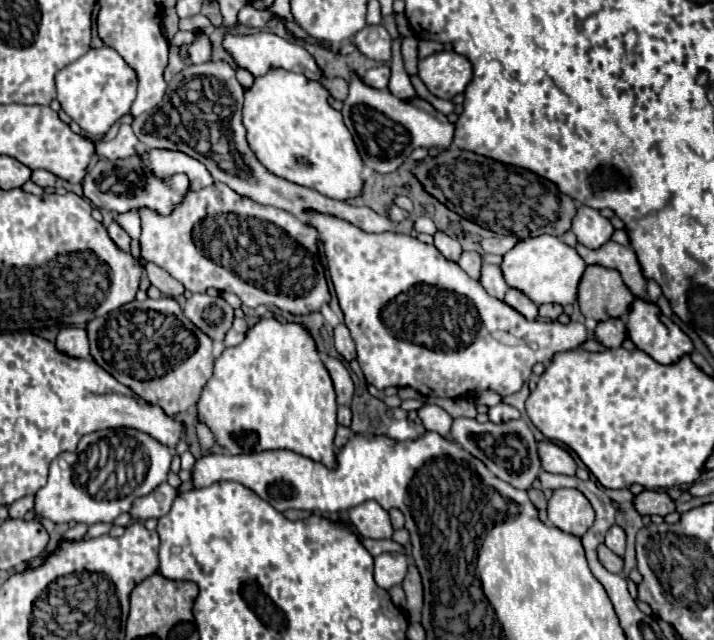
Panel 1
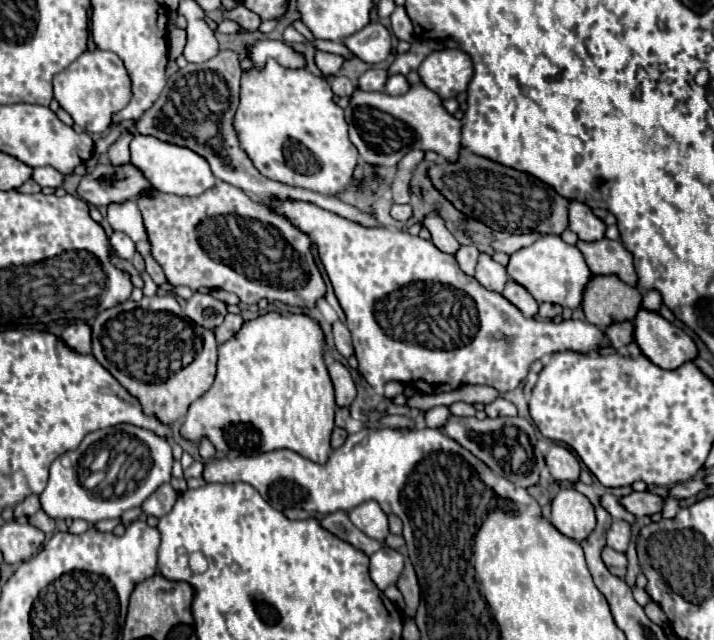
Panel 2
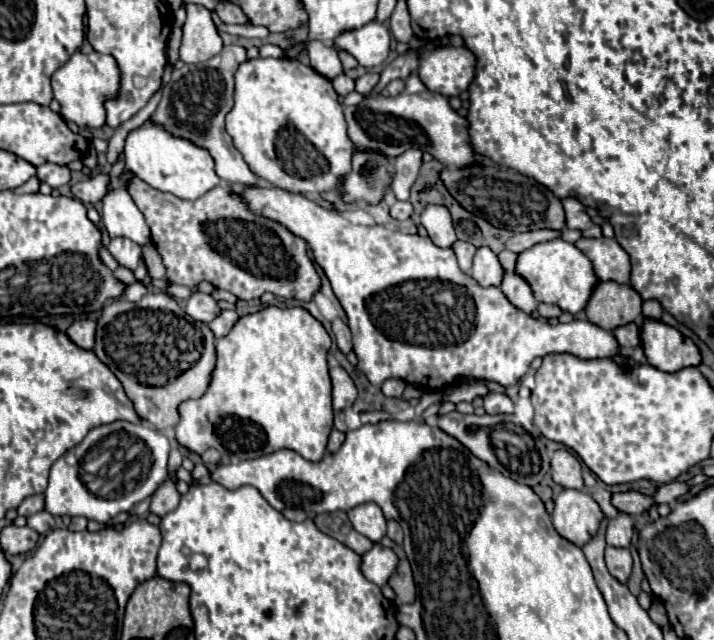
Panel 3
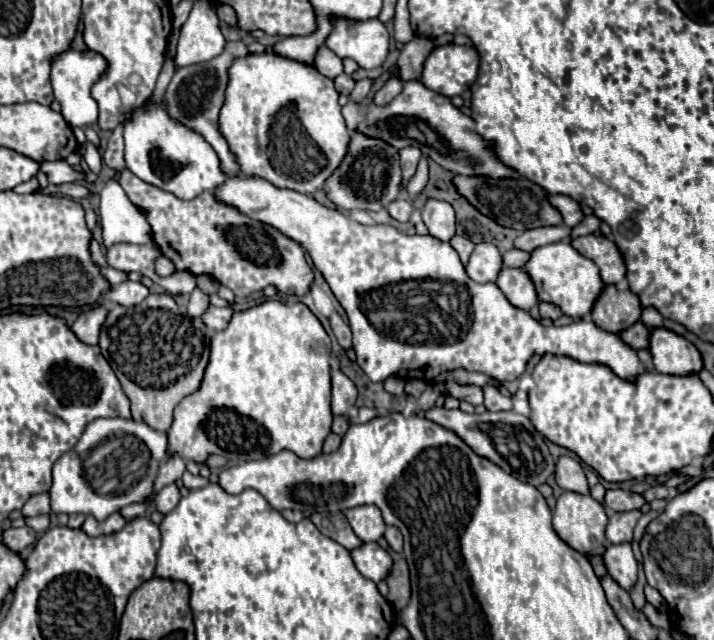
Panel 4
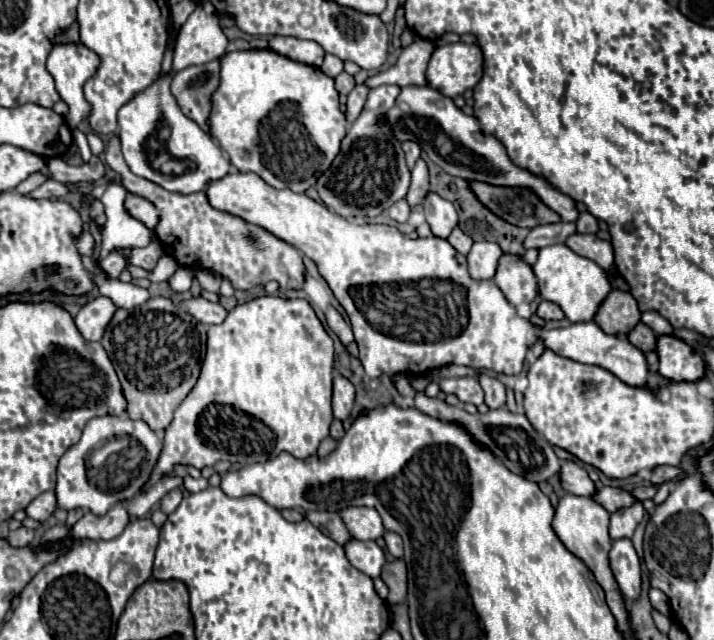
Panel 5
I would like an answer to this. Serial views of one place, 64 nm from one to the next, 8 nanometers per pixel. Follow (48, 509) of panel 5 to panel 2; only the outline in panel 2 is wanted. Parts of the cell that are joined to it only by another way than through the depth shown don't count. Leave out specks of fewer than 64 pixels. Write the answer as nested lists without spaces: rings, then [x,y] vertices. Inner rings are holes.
[[[28,496],[24,498],[16,508],[14,508],[14,516],[20,518],[20,516],[32,516],[40,510],[40,498],[38,496]]]

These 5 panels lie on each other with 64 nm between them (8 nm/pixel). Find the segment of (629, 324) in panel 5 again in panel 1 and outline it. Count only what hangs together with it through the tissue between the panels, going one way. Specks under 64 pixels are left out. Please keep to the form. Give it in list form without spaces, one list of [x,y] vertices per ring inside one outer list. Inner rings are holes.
[[[588,266],[578,286],[578,304],[586,320],[622,318],[630,312],[634,300],[636,296],[622,282],[620,274],[602,266]]]

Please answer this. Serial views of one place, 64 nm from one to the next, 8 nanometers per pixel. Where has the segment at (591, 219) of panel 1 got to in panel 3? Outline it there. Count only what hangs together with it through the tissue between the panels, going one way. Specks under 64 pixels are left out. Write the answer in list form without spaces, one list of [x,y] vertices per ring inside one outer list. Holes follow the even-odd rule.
[[[564,198],[562,206],[564,206],[564,212],[566,212],[566,226],[568,228],[578,228],[578,230],[584,232],[584,236],[594,236],[594,238],[602,236],[600,226],[590,222],[584,206],[576,198]]]

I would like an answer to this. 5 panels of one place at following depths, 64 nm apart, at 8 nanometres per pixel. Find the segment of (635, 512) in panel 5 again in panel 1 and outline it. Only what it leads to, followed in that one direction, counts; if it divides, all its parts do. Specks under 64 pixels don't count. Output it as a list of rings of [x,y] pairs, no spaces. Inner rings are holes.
[[[612,526],[606,534],[606,542],[604,542],[612,552],[616,552],[618,556],[624,556],[626,550],[626,532],[620,526]]]

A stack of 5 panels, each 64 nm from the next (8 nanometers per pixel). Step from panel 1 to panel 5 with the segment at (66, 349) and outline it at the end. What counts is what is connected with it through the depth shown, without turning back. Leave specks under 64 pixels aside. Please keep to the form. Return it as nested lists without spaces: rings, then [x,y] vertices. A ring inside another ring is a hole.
[[[98,296],[86,302],[74,320],[86,340],[100,342],[104,336],[104,328],[108,328],[114,312],[116,312],[116,304],[106,296]]]

